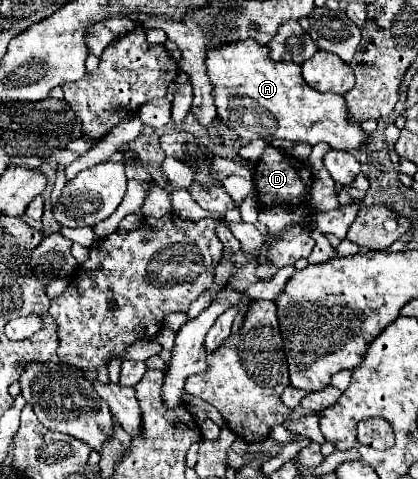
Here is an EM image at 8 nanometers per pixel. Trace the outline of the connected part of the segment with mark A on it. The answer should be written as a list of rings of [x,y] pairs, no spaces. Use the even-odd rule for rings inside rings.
[[[255,39],[209,47],[205,65],[207,65],[209,81],[213,85],[213,99],[217,105],[217,115],[243,141],[263,139],[265,143],[271,143],[275,139],[289,139],[289,141],[305,141],[311,145],[325,141],[333,149],[351,151],[351,149],[359,149],[369,139],[367,133],[363,133],[357,123],[355,125],[347,123],[347,105],[341,95],[315,91],[301,77],[301,65],[297,63],[287,65],[283,61],[273,61],[269,57],[269,47],[259,45]]]

